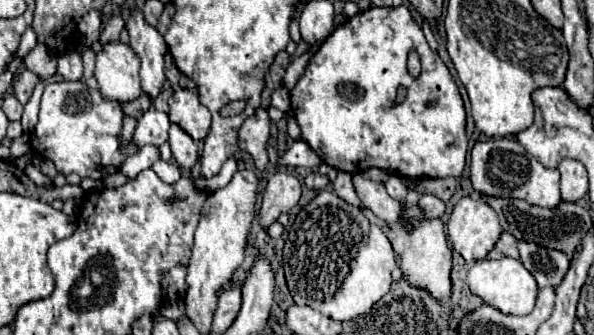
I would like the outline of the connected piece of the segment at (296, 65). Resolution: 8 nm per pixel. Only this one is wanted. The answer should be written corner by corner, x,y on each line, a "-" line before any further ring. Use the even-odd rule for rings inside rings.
312,46
306,54
302,54
302,56
294,58
294,60
290,62
290,66
286,68
286,74
284,74
284,88
286,88
286,90
292,90
292,88
296,86
298,78
304,74
304,68
306,68
306,64
308,64
310,56
312,56
316,50
318,50
318,46

